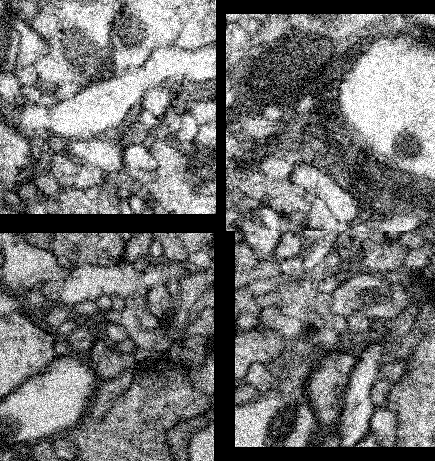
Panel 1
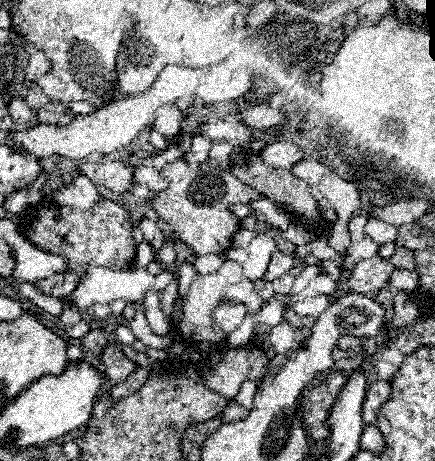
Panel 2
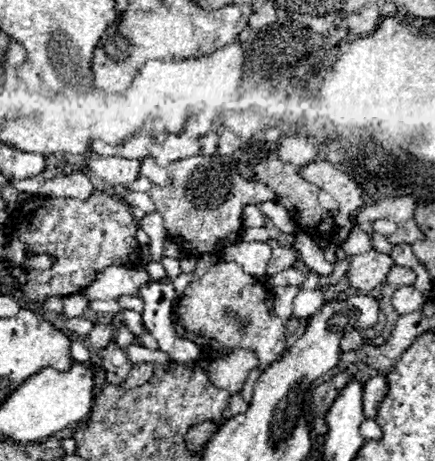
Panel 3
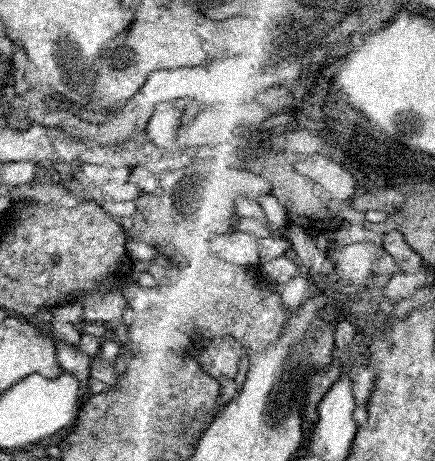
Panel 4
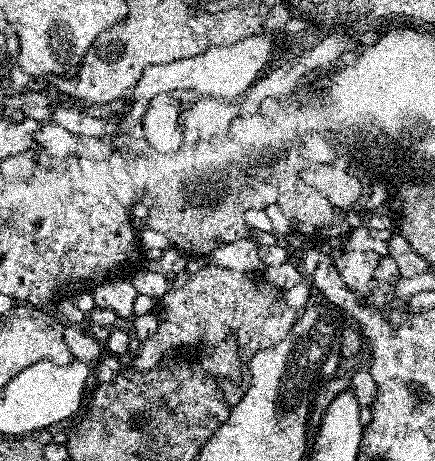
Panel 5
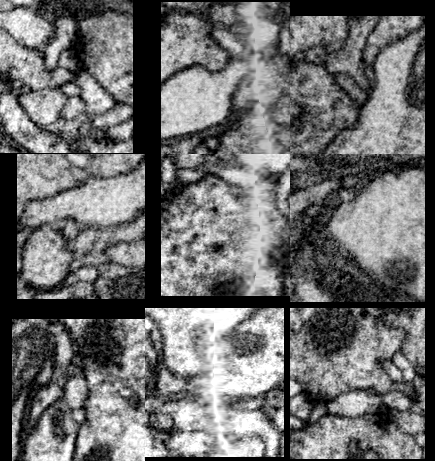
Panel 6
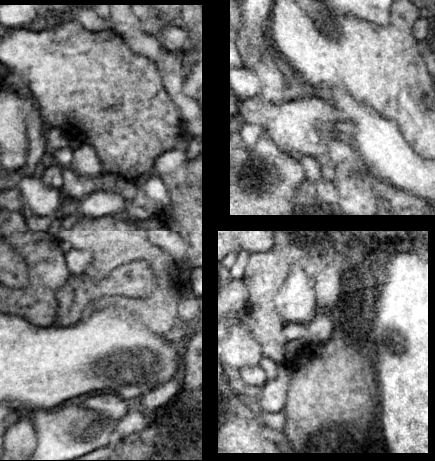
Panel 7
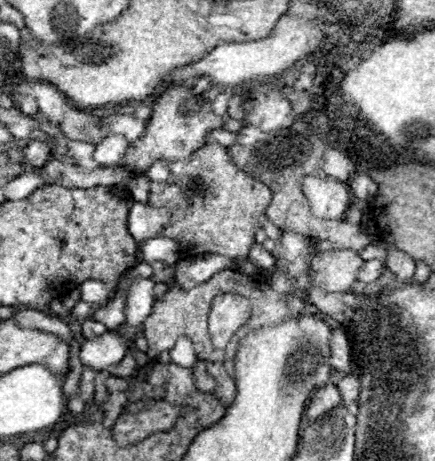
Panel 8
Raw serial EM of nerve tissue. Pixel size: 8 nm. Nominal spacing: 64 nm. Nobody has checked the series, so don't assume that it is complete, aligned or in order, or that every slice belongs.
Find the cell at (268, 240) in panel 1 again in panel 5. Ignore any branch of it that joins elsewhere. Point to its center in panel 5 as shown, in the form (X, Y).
(242, 256)

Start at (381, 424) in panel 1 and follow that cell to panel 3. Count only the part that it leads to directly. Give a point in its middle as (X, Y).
(370, 431)

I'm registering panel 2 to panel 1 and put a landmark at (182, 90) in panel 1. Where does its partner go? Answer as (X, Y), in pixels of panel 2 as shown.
(192, 111)

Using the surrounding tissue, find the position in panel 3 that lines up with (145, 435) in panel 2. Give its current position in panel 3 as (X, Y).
(147, 432)

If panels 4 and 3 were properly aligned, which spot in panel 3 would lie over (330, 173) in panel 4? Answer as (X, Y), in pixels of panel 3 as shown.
(338, 183)

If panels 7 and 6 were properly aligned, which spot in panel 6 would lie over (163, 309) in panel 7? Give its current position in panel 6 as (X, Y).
(402, 446)

